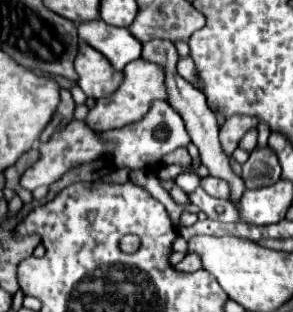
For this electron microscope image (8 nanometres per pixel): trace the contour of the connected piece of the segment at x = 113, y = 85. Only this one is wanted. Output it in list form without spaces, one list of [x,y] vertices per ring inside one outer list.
[[[80,42],[78,54],[74,60],[74,68],[78,74],[78,86],[90,98],[110,96],[122,82],[122,74],[112,70],[110,62],[92,46]]]

